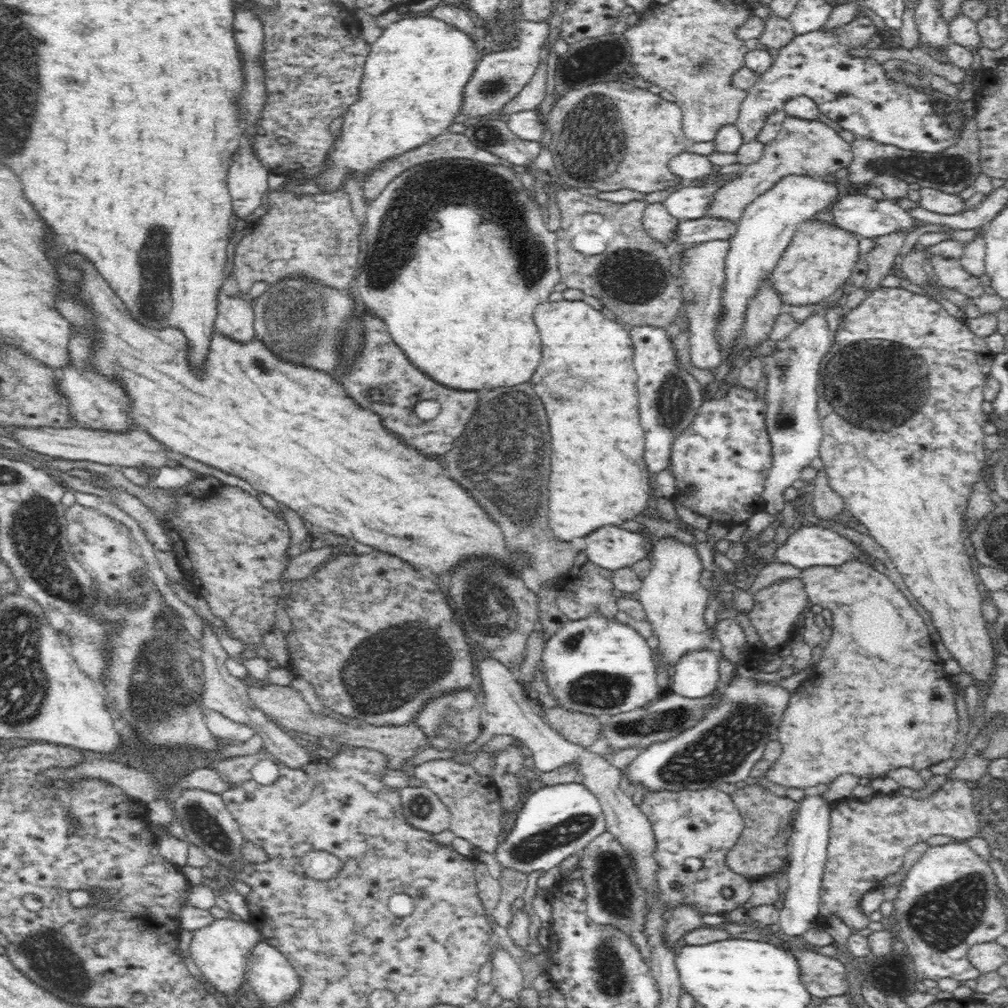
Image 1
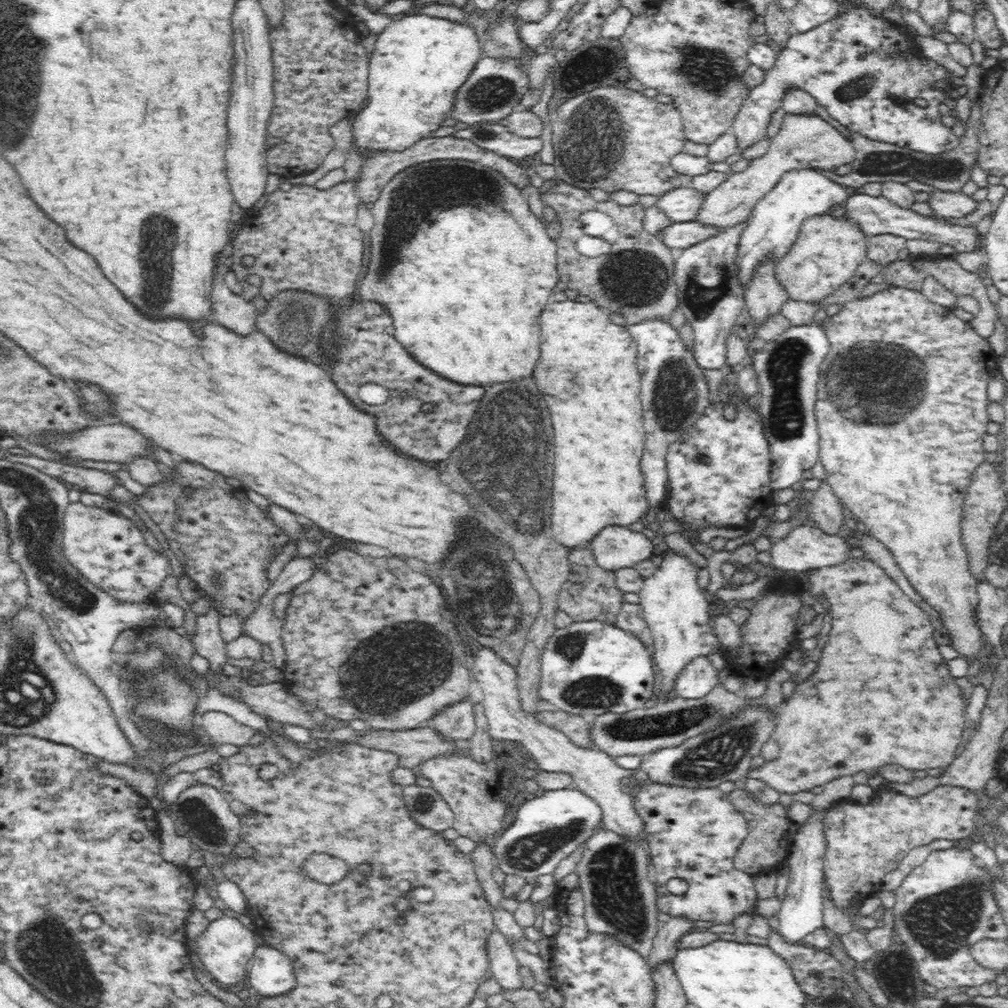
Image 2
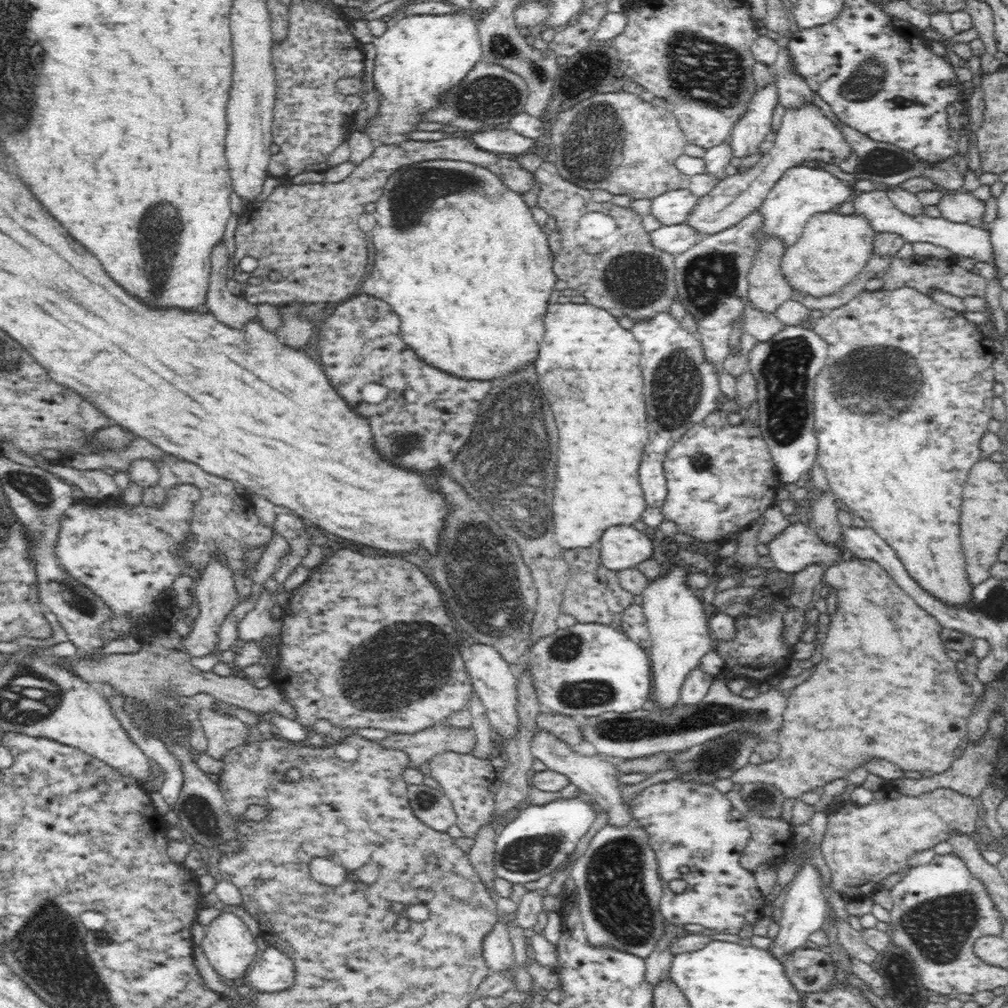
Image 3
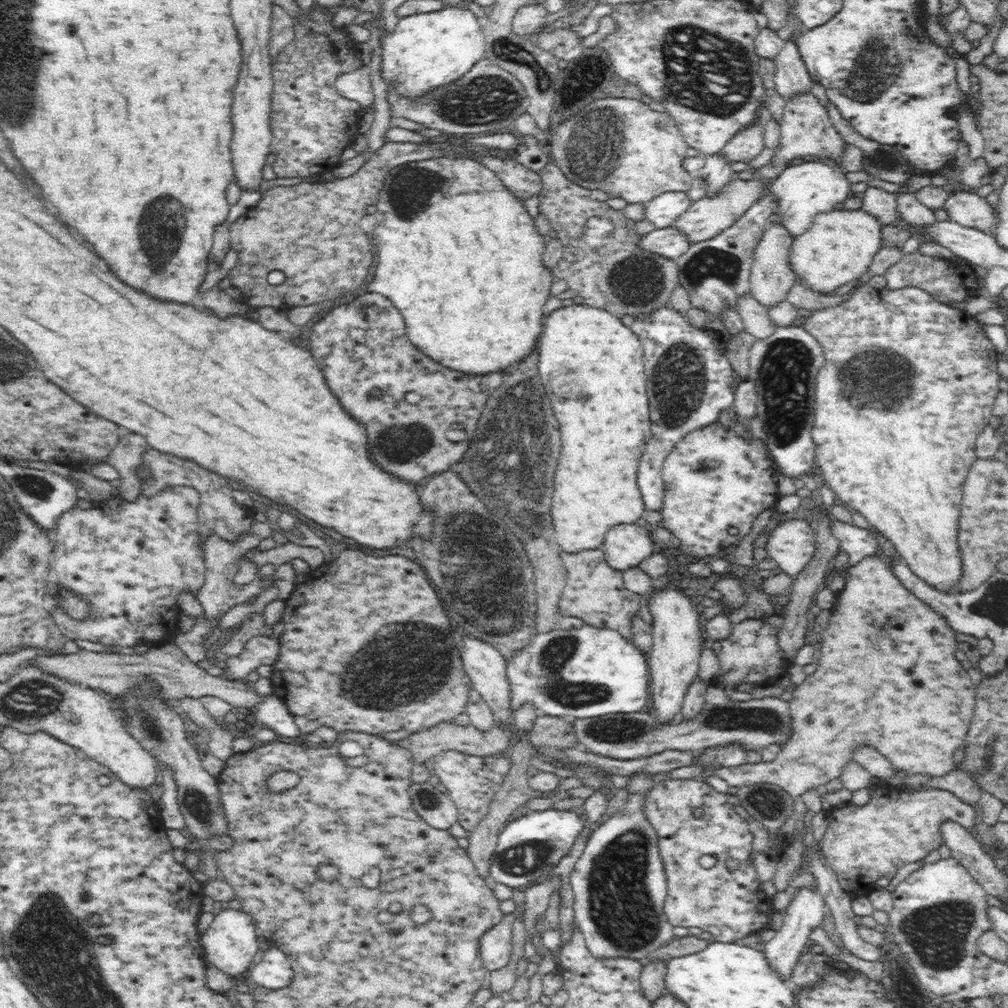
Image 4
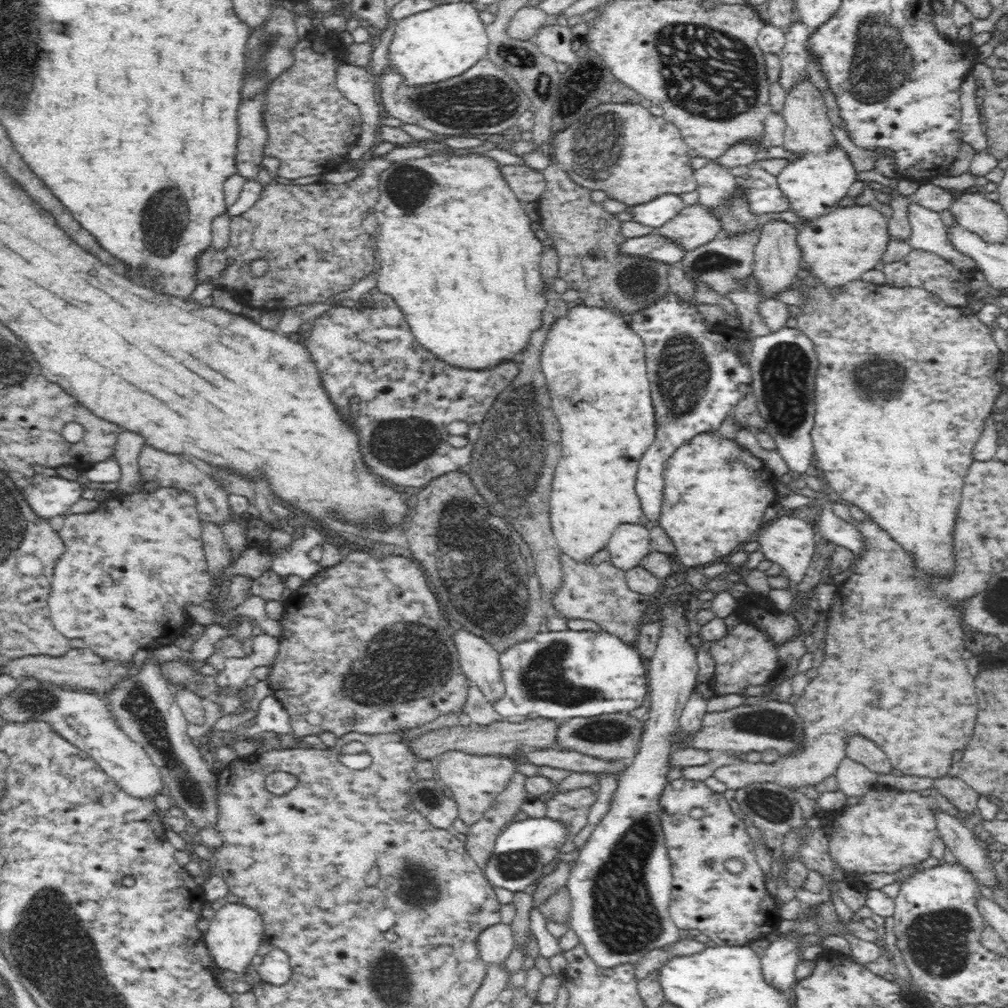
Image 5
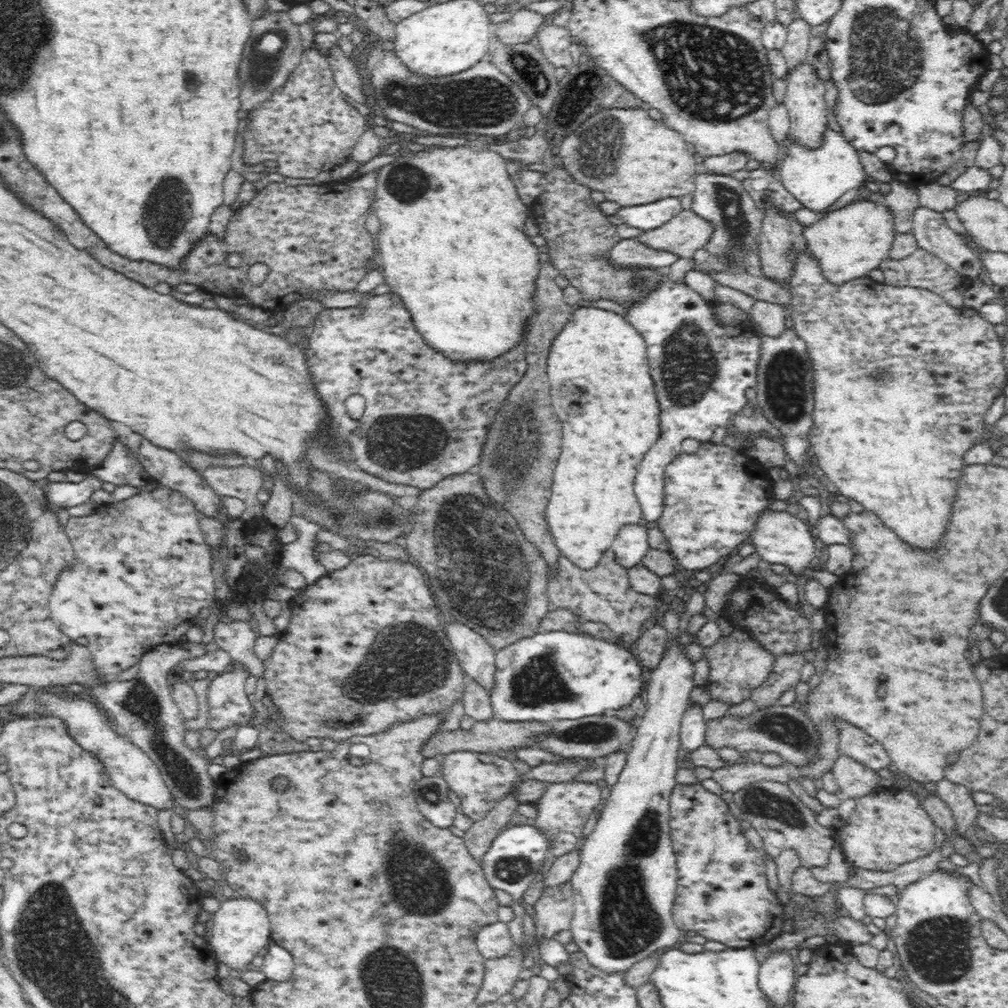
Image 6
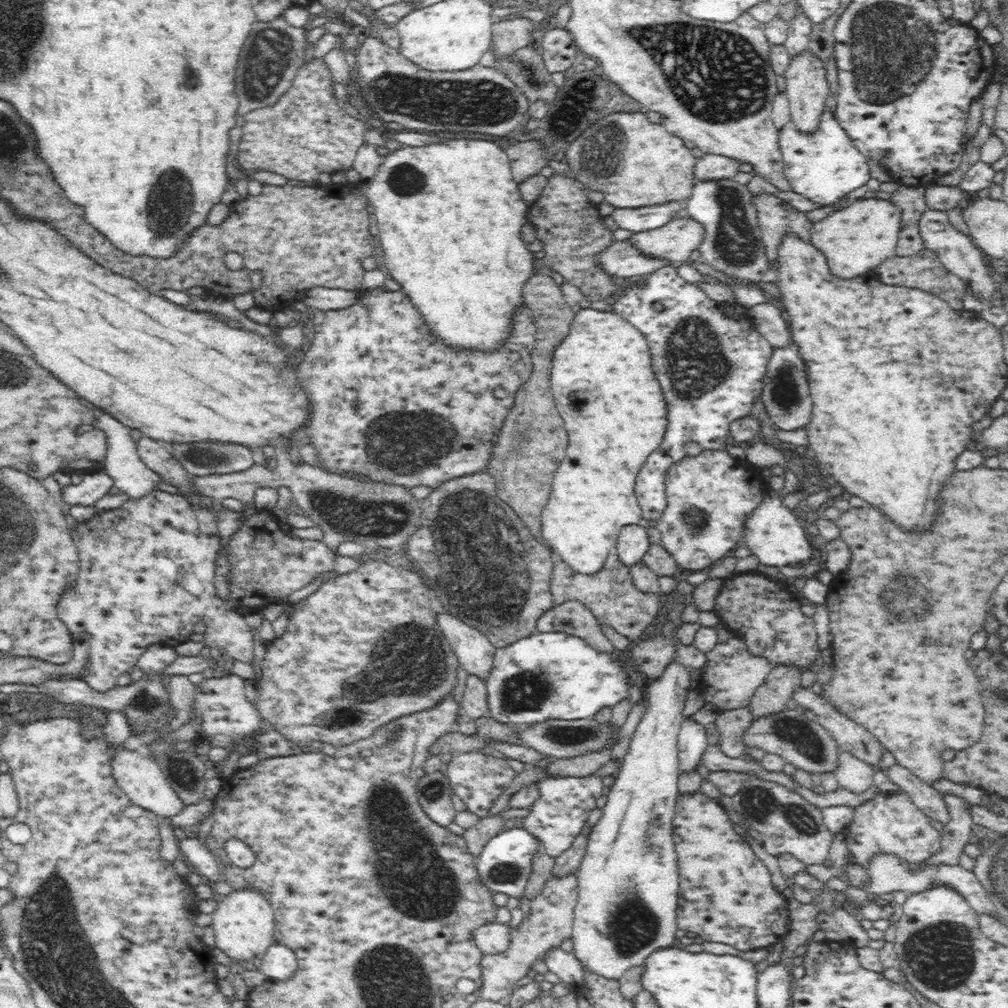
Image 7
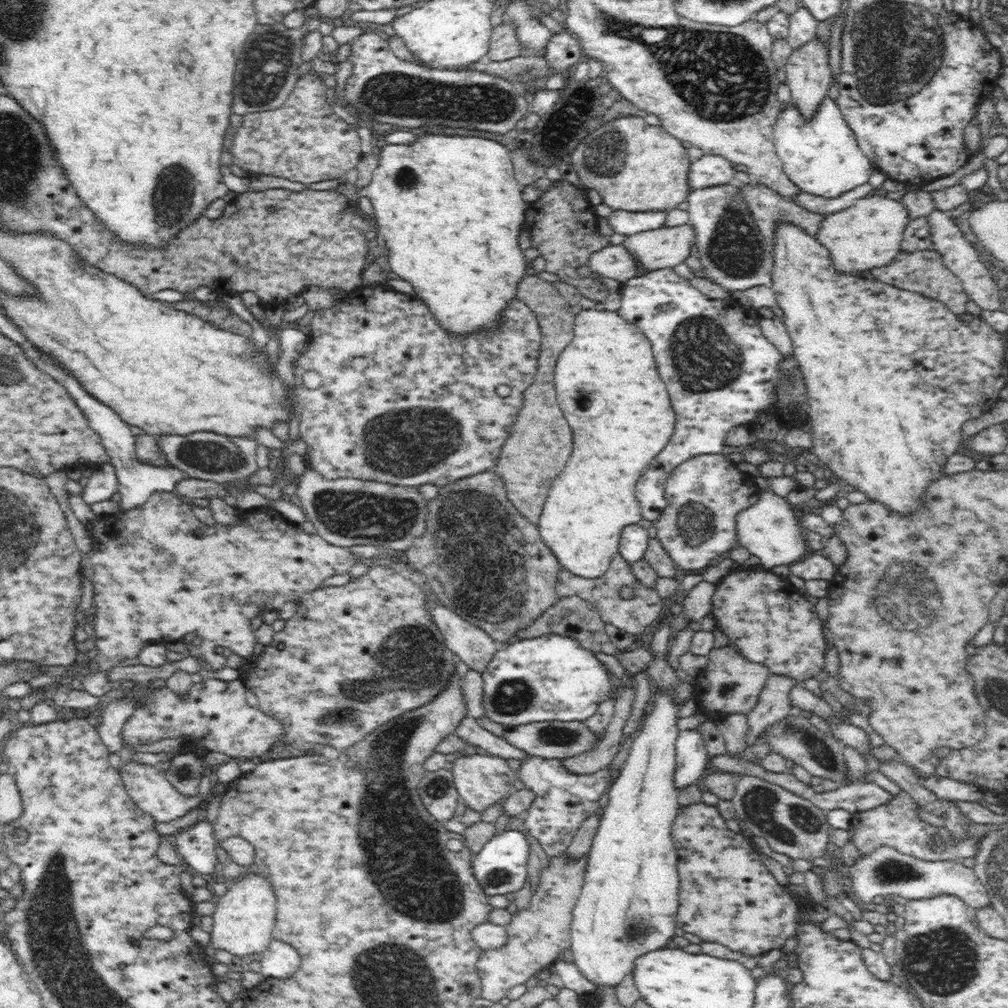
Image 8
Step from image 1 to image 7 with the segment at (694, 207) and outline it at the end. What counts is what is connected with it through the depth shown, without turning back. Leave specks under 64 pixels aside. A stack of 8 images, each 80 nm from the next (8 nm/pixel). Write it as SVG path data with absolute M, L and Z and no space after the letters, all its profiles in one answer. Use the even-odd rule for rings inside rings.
M670 201L649 207L615 209L611 217L620 228L637 233L664 226L672 220L672 216L678 210L684 207L684 202Z

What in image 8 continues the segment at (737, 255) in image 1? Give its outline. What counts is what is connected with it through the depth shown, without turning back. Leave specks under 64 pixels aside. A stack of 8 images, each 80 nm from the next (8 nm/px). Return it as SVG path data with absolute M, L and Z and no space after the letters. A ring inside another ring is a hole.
M826 96L816 114L807 120L793 102L781 108L773 126L772 141L788 178L802 191L822 198L836 198L868 183L877 168L858 146L853 130L840 112L838 101Z

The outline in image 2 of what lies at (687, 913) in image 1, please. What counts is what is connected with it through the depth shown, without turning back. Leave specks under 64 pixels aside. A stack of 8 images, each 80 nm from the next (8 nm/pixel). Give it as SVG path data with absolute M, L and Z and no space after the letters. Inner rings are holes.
M684 917L663 918L660 930L653 942L652 952L646 958L652 974L658 963L664 961L672 962L678 952L676 943L679 942L682 936L693 930L692 924L694 924L692 919Z

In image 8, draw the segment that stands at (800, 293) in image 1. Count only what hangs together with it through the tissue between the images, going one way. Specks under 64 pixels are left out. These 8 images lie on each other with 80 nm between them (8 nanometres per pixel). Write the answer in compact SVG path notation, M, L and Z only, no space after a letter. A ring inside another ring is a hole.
M877 192L856 199L844 210L829 214L821 222L814 237L829 250L838 273L854 275L888 264L901 250L903 234L910 221L907 208L900 202Z

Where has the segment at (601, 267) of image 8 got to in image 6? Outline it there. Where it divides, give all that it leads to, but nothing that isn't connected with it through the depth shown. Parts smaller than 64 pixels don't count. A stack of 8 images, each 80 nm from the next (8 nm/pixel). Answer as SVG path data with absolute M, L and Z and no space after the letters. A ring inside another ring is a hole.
M621 239L604 258L608 258L614 267L654 267L660 270L665 270L679 259L676 254L652 249L638 239Z

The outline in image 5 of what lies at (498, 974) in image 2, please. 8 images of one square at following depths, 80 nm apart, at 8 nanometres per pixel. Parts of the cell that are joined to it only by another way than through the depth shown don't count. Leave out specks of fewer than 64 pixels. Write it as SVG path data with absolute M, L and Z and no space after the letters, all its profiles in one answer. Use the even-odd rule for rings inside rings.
M504 923L488 926L478 934L476 943L485 963L503 964L514 948L512 929Z

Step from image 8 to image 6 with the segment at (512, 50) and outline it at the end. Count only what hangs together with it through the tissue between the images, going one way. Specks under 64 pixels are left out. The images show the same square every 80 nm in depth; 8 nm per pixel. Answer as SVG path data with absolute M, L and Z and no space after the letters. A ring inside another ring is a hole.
M521 8L511 12L507 21L494 25L492 34L496 35L504 45L532 42L542 24L544 24L543 14Z

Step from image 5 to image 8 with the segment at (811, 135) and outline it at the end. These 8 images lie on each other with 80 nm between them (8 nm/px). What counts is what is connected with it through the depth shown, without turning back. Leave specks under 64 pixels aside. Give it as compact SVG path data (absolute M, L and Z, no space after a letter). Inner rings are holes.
M817 37L812 38L800 48L792 51L784 69L786 84L788 84L791 93L791 102L803 118L810 120L816 114L820 102L828 96L830 84L833 80L829 61L829 45L821 42Z

